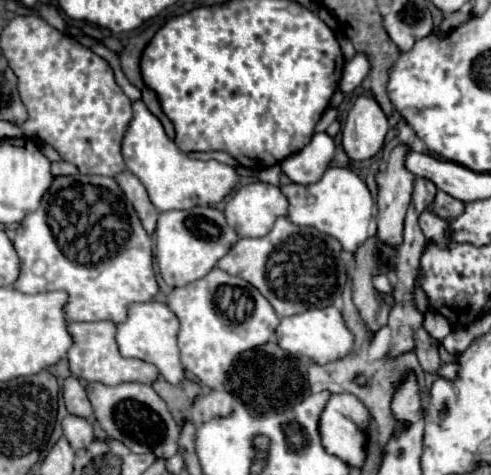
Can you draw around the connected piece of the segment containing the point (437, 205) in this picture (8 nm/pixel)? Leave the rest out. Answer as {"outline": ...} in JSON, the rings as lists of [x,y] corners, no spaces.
{"outline":[[[439,190],[433,200],[433,214],[441,216],[441,218],[455,218],[455,216],[459,216],[459,212],[463,212],[463,202],[455,200],[453,196],[447,196],[447,192]]]}

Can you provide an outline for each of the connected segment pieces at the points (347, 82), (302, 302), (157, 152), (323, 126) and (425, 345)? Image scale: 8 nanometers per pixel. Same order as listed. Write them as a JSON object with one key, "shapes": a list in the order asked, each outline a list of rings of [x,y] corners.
{"shapes":[[[[357,52],[351,60],[345,62],[343,78],[341,78],[339,88],[343,92],[353,92],[367,78],[369,70],[371,70],[371,62],[367,60],[367,56],[363,56],[363,52]]],[[[285,216],[279,218],[273,230],[263,238],[241,238],[221,260],[219,268],[231,276],[239,276],[253,284],[283,316],[295,316],[311,308],[327,308],[339,304],[347,282],[345,252],[341,244],[309,226],[291,224]]],[[[143,100],[133,102],[133,122],[129,124],[129,130],[123,138],[123,158],[127,170],[141,180],[159,212],[195,208],[199,204],[215,206],[239,182],[233,166],[221,164],[217,160],[197,160],[183,154],[175,142],[167,138],[161,122],[147,110]]],[[[329,106],[321,120],[315,126],[315,133],[325,132],[326,129],[337,120],[339,109],[336,106]]],[[[419,328],[417,336],[415,336],[415,348],[417,348],[415,352],[417,352],[417,358],[423,366],[423,370],[429,374],[437,374],[437,370],[441,366],[439,364],[439,352],[437,352],[439,344],[423,328]]]]}

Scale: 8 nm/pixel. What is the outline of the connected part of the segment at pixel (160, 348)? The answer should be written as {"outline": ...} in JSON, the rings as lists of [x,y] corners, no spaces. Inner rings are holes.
{"outline":[[[161,302],[131,304],[127,320],[117,326],[117,344],[119,344],[119,350],[123,356],[145,360],[145,362],[157,366],[157,370],[169,384],[181,384],[187,378],[187,374],[179,360],[177,334],[179,334],[179,320],[167,308],[167,304],[161,304]]]}

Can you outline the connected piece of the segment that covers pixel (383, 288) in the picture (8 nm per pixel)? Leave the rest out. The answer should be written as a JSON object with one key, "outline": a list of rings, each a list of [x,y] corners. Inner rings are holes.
{"outline":[[[375,276],[373,278],[373,284],[375,284],[375,288],[379,290],[379,294],[383,294],[383,296],[391,296],[393,294],[393,288],[391,288],[391,280],[387,278],[387,276]]]}

